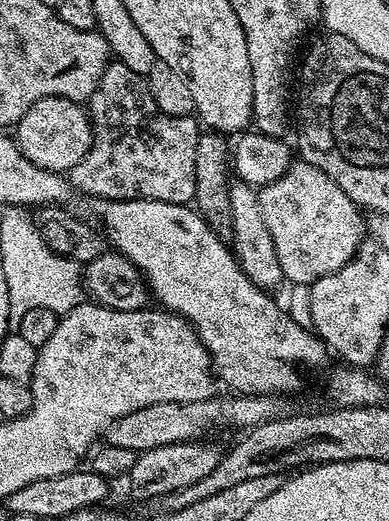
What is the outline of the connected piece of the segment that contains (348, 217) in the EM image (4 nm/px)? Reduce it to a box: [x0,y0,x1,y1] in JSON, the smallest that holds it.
[258,159,364,286]

